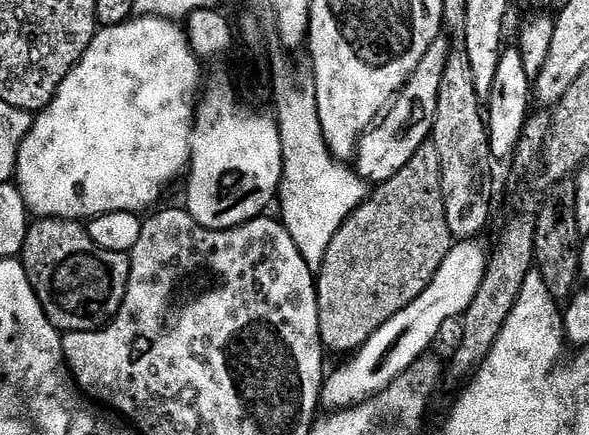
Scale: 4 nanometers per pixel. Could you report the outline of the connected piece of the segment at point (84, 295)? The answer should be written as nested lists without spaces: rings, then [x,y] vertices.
[[[40,219],[28,229],[22,259],[28,262],[26,275],[32,275],[32,288],[46,317],[61,333],[99,331],[112,322],[126,297],[131,258],[122,253],[99,251],[90,241],[85,224],[70,219]]]

